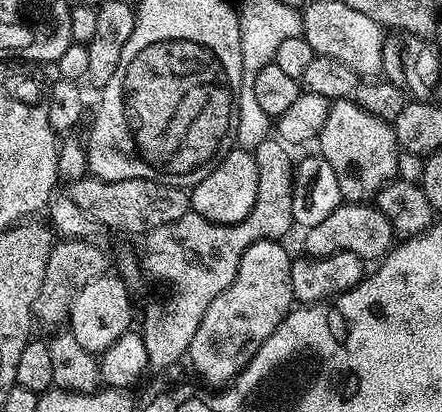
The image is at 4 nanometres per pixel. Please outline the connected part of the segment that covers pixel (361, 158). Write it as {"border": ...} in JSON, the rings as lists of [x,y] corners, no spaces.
{"border":[[[339,99],[329,104],[329,116],[319,136],[319,154],[335,169],[335,178],[339,180],[339,193],[346,203],[369,203],[376,200],[377,194],[397,175],[397,134],[390,120],[375,117],[375,113],[366,107],[360,107],[352,99]]]}

